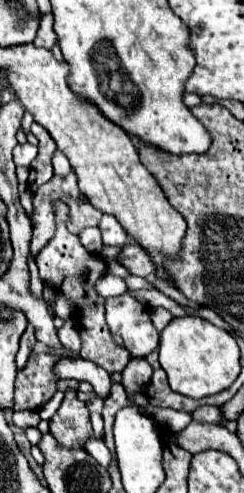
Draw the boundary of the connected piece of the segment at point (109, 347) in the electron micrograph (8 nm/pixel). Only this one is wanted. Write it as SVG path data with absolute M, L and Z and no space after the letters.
M54 202L52 206L54 206L54 216L56 216L54 218L56 220L56 232L54 232L54 238L36 256L36 264L40 268L40 278L42 278L42 282L50 284L52 288L58 288L58 294L68 298L72 308L78 310L78 316L80 316L78 324L84 322L84 328L80 330L82 338L84 338L84 354L80 354L80 358L96 362L98 366L102 366L110 374L120 372L120 370L124 370L124 366L128 364L128 360L132 356L124 346L118 346L114 342L114 336L112 336L112 332L110 332L110 328L106 324L106 318L104 318L104 302L106 302L106 298L100 296L96 292L96 288L94 288L96 280L102 278L106 274L106 270L108 270L106 262L100 256L88 252L80 244L80 238L66 230L66 218L70 214L68 206L64 202Z

